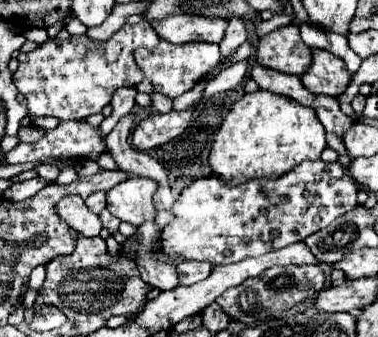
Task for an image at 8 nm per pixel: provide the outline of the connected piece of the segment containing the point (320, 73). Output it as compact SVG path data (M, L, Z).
M312 49L312 65L302 75L304 87L314 95L340 95L350 79L344 61L324 49Z

